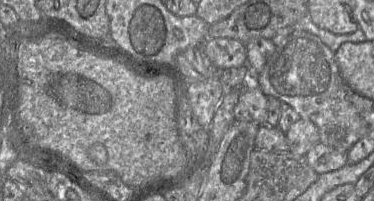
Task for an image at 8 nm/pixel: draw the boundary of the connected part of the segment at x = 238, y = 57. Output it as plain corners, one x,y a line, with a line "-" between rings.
208,38
203,53
218,70
237,68
247,61
246,44
232,38

